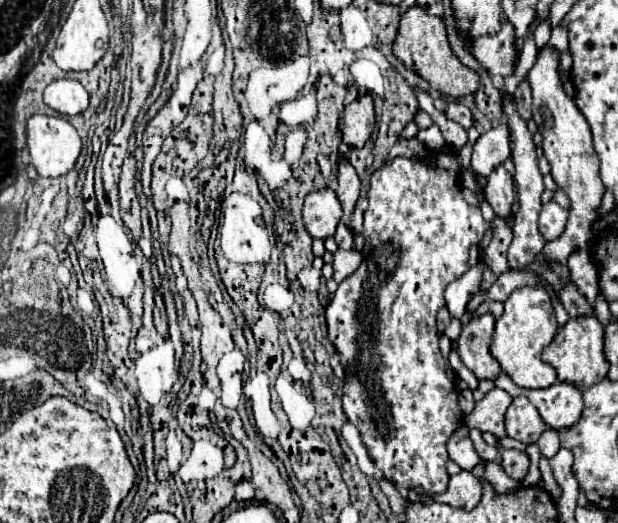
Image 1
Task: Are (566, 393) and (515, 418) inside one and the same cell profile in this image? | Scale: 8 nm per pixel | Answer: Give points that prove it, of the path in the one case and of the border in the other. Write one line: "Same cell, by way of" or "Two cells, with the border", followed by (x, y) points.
Two cells, with the border (513, 397), (519, 395), (526, 396), (535, 406), (535, 409), (538, 410), (538, 414), (540, 414), (547, 427)

